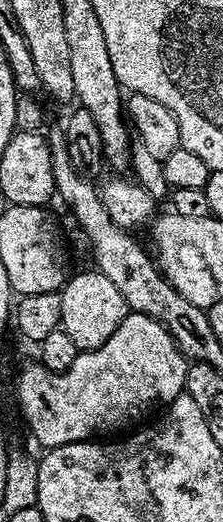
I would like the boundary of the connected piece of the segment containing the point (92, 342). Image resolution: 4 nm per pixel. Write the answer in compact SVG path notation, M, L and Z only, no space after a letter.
M96 269L81 271L78 275L70 274L66 278L64 287L61 288L61 325L60 330L75 341L78 352L94 351L99 349L119 329L119 325L124 321L127 308L123 301L123 293L103 277L103 273Z

